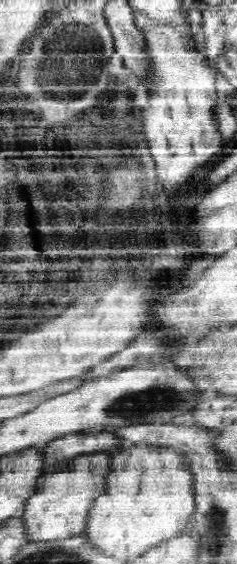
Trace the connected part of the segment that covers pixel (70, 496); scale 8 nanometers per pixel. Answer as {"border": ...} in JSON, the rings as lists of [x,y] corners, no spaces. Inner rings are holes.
{"border":[[[88,453],[82,456],[74,457],[74,462],[87,462],[87,480],[89,486],[77,488],[77,490],[67,490],[63,488],[51,488],[51,486],[42,485],[42,477],[36,484],[35,492],[23,504],[23,514],[19,516],[21,527],[23,527],[23,537],[25,540],[35,541],[54,541],[62,538],[74,537],[83,530],[85,516],[91,508],[91,502],[99,494],[105,492],[105,476],[109,474],[107,455],[105,453]]]}

